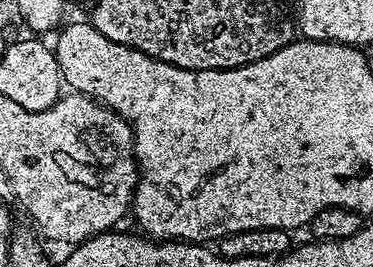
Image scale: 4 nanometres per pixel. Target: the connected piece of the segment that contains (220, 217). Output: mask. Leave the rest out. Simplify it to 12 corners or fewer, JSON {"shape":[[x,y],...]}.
{"shape":[[57,32],[71,92],[138,126],[132,215],[206,245],[305,228],[295,41],[185,71]]}

